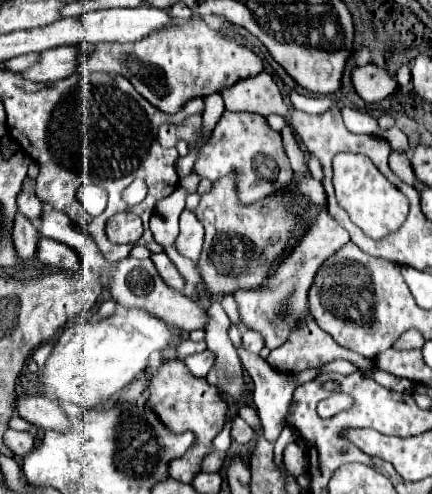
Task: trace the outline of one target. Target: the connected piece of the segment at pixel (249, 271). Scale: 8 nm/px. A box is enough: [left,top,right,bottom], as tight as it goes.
[195,177,311,295]

